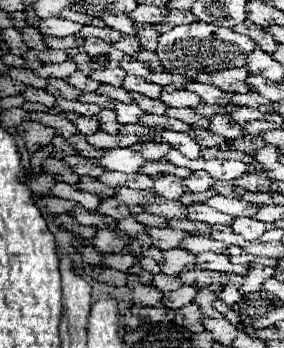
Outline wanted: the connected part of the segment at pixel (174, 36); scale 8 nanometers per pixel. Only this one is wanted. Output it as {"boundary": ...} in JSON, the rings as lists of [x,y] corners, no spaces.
{"boundary":[[[192,23],[192,25],[180,25],[164,31],[160,35],[158,43],[158,57],[166,71],[170,73],[182,73],[186,77],[194,77],[202,71],[216,71],[216,69],[232,69],[232,67],[244,67],[250,51],[256,51],[258,45],[254,39],[236,33],[234,29],[210,25],[210,23]]]}

